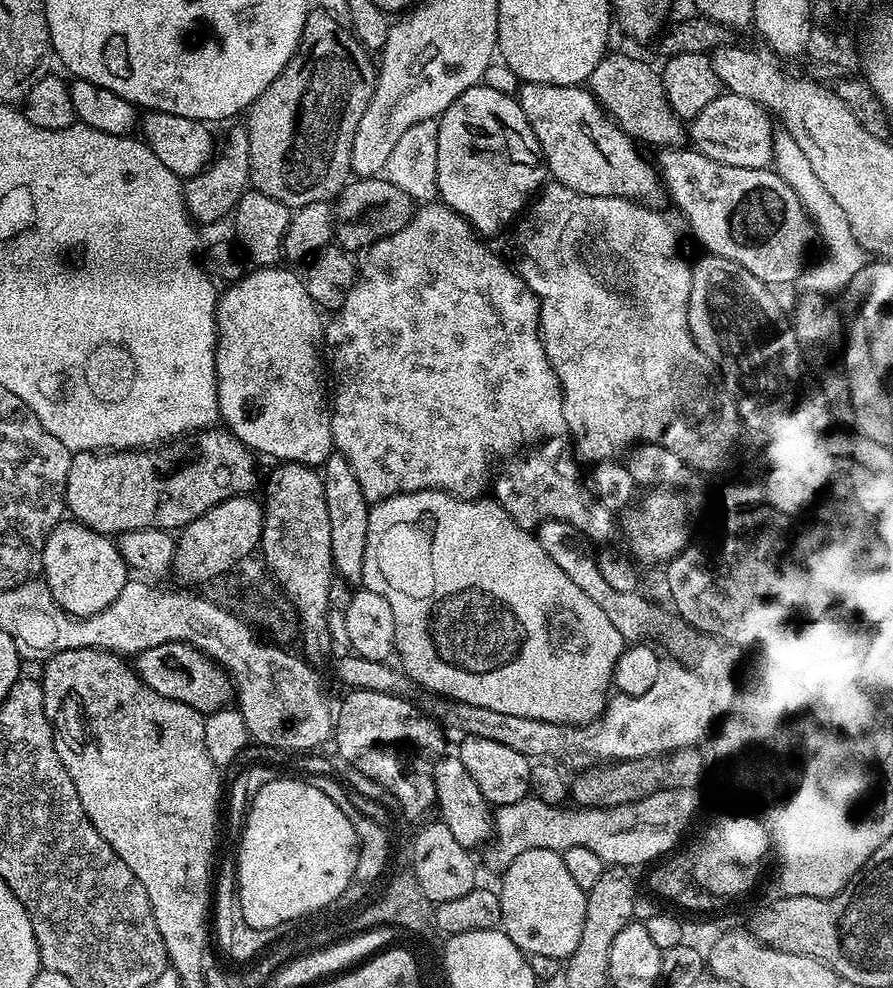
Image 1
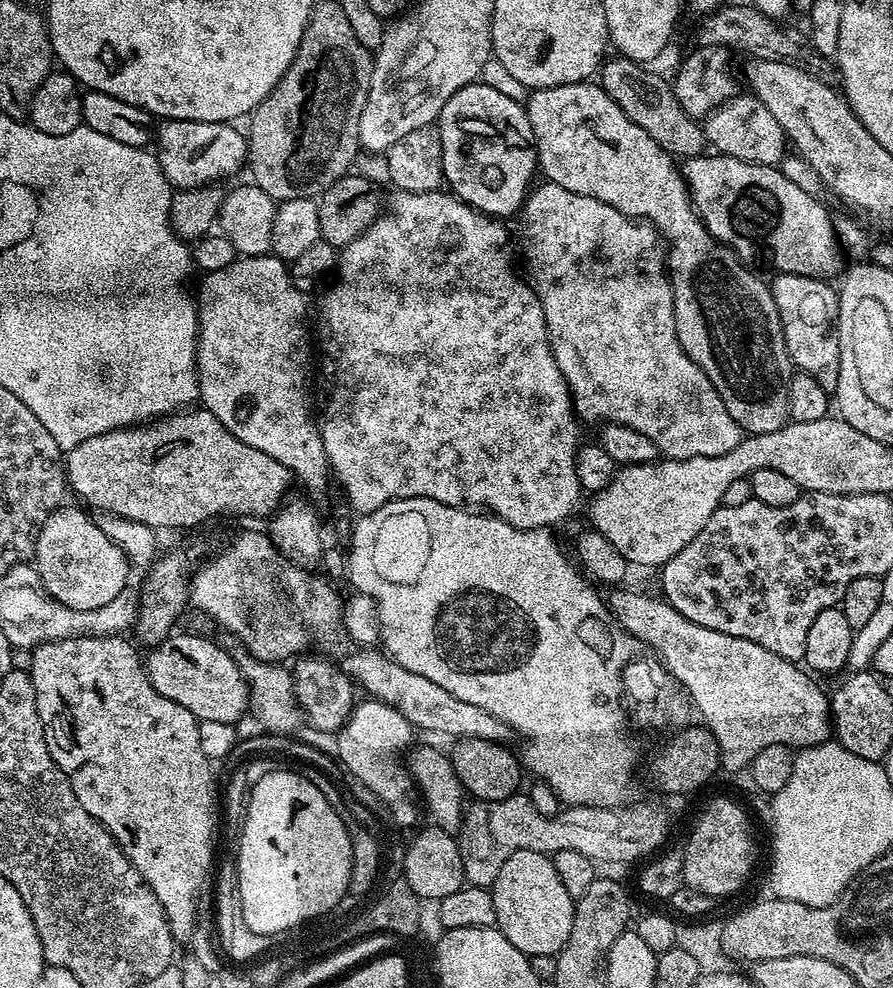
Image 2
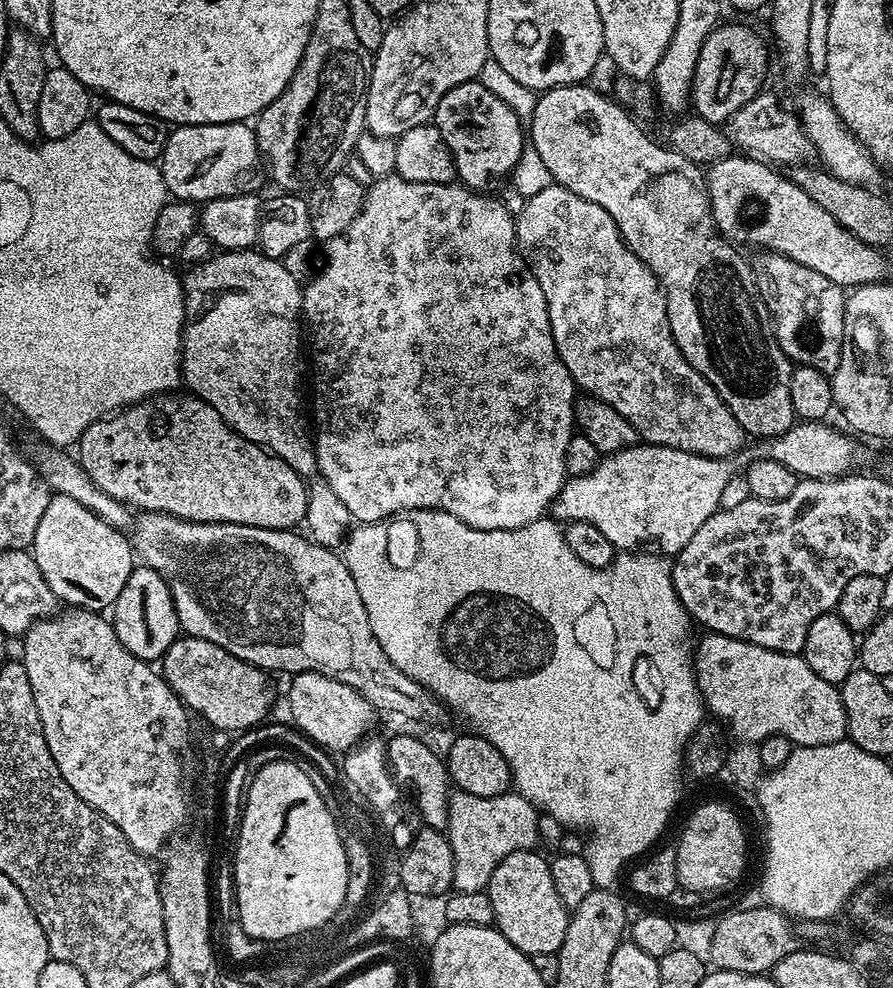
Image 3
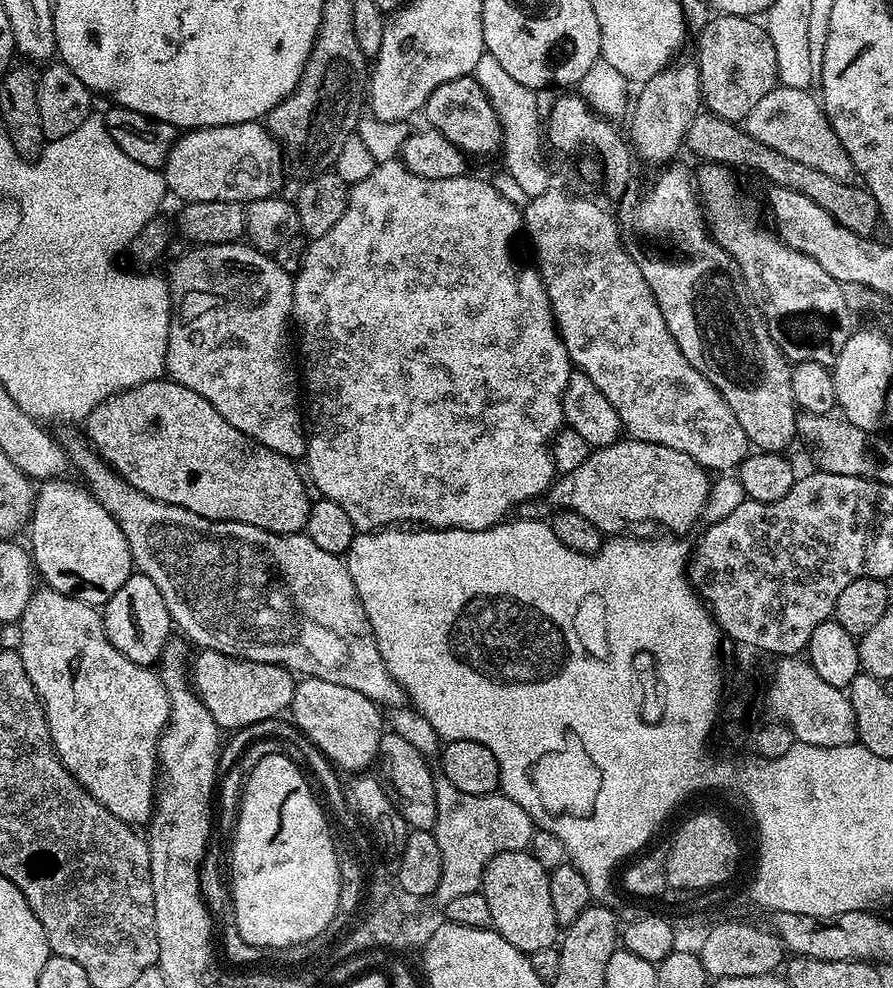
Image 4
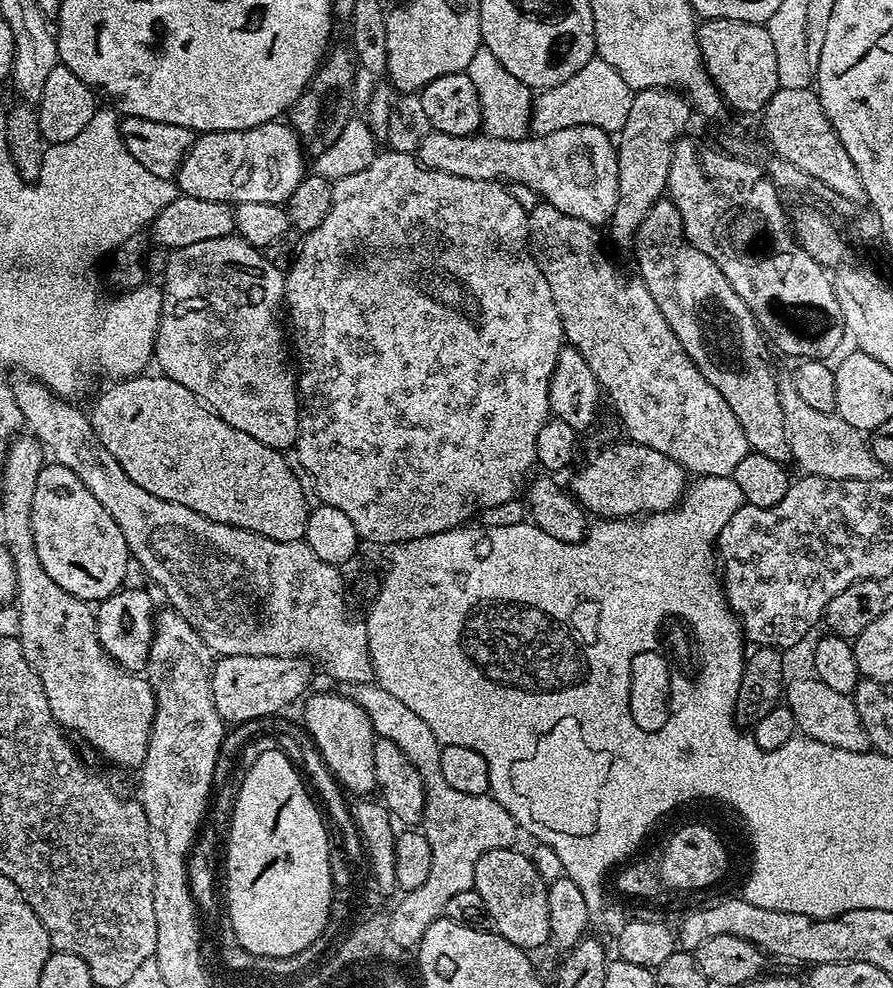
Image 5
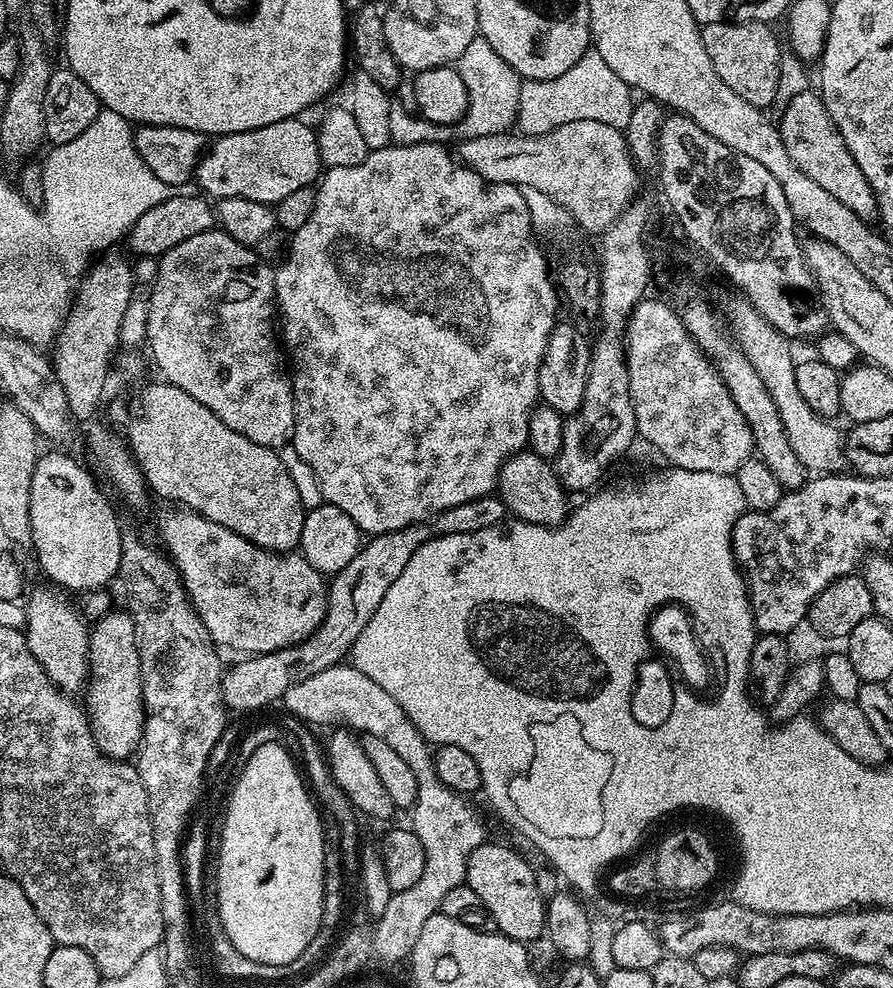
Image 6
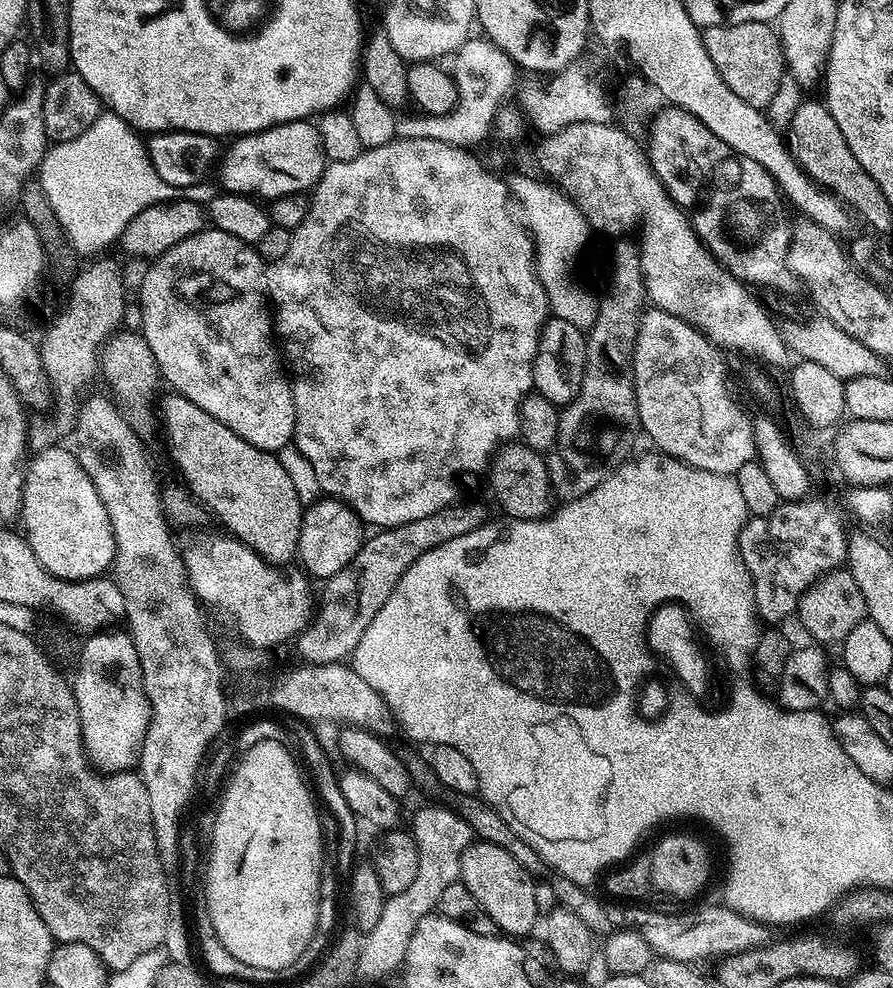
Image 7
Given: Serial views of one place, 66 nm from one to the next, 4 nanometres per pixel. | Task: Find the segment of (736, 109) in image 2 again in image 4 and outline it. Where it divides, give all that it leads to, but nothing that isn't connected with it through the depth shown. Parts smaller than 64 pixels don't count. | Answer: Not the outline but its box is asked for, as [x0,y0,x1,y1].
[744,84,855,180]

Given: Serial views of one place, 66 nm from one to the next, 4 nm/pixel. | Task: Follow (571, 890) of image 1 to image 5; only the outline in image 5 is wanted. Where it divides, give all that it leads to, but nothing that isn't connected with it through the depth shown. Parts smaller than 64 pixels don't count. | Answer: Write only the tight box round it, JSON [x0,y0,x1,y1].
[474,847,550,950]

